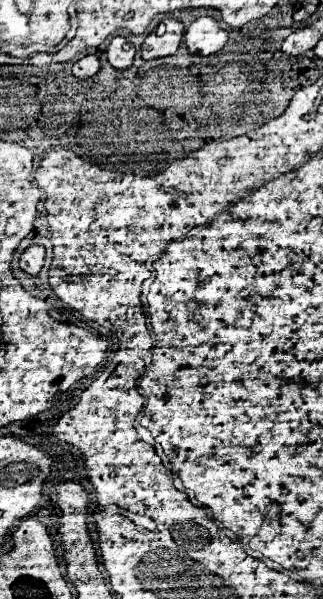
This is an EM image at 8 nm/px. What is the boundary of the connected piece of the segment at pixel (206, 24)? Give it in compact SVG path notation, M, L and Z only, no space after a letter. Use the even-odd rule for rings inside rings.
M198 17L186 29L184 41L186 41L190 53L212 55L226 45L228 31L222 29L220 23L212 17Z

